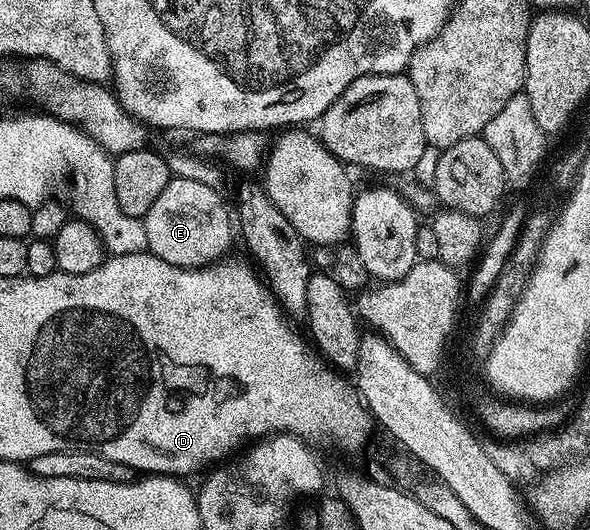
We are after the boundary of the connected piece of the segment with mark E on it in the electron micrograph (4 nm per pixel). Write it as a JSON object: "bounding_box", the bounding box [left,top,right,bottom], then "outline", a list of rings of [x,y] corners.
{"bounding_box":[143,176,235,268],"outline":[[[173,176],[166,188],[159,194],[159,199],[147,210],[143,218],[147,234],[147,249],[154,252],[163,262],[171,262],[171,266],[180,268],[203,268],[206,264],[218,261],[229,248],[233,236],[235,240],[235,224],[229,221],[229,208],[225,205],[222,193],[211,186],[202,186],[200,182],[191,182],[191,178]]]}

